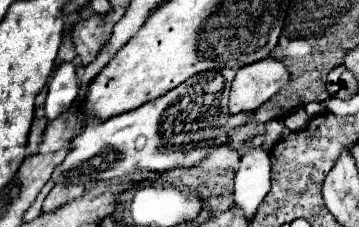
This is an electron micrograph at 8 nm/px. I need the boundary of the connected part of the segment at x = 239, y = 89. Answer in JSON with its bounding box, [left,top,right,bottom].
[228,57,288,113]

